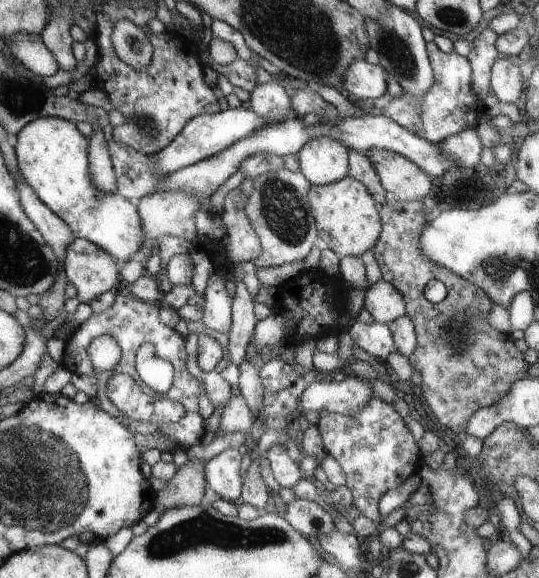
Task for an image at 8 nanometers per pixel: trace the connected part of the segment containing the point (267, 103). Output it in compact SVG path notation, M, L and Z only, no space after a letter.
M270 80L265 84L257 84L250 93L250 106L252 112L258 113L262 118L278 120L292 110L291 98L279 81Z

